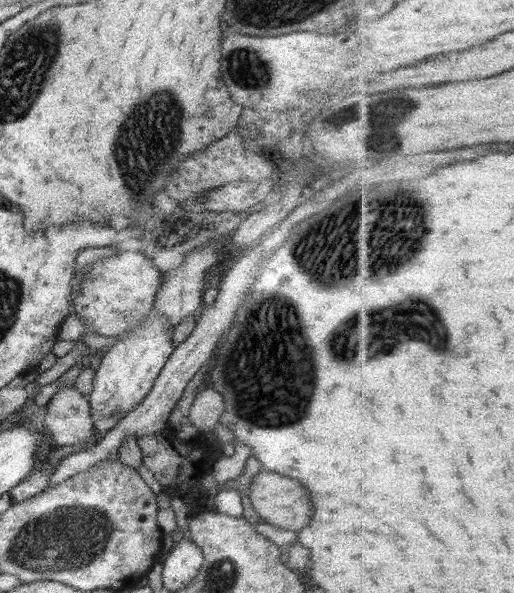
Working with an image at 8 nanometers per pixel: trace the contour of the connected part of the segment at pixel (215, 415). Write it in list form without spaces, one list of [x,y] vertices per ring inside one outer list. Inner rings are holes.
[[[214,389],[202,390],[196,394],[195,399],[189,407],[188,419],[197,428],[197,437],[201,438],[203,433],[213,429],[219,423],[224,413],[224,401],[222,395]]]

